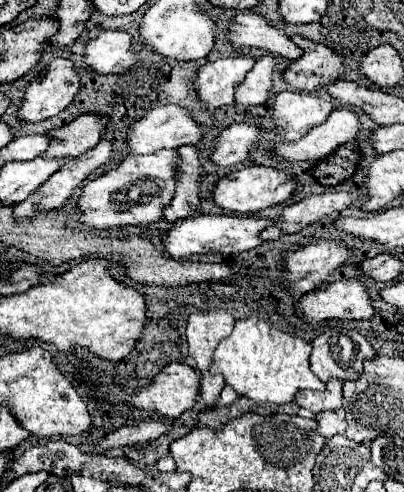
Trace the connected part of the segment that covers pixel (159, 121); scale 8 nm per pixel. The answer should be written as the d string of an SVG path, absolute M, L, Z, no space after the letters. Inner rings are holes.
M170 104L170 106L154 108L148 114L144 114L138 122L134 122L130 126L124 142L126 142L126 154L140 156L140 154L158 152L162 148L178 148L184 144L196 144L200 138L202 138L202 130L198 128L198 124L190 116L190 112L180 106Z

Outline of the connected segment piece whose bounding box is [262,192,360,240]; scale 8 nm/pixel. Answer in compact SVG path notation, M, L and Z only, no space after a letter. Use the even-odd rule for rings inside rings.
M338 192L338 194L318 194L296 204L284 206L284 210L274 220L272 228L262 232L262 240L278 240L286 234L296 234L308 224L318 222L322 216L342 212L346 206L360 202L356 192Z

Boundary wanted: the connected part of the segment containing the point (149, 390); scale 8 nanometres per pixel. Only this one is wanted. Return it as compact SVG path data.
M172 362L126 404L140 412L154 412L166 418L178 418L190 410L200 390L200 372L188 364Z

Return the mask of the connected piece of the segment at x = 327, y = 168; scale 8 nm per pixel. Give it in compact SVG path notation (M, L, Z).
M354 142L342 144L334 154L328 154L312 168L312 176L322 186L336 186L348 180L358 164L358 148Z

